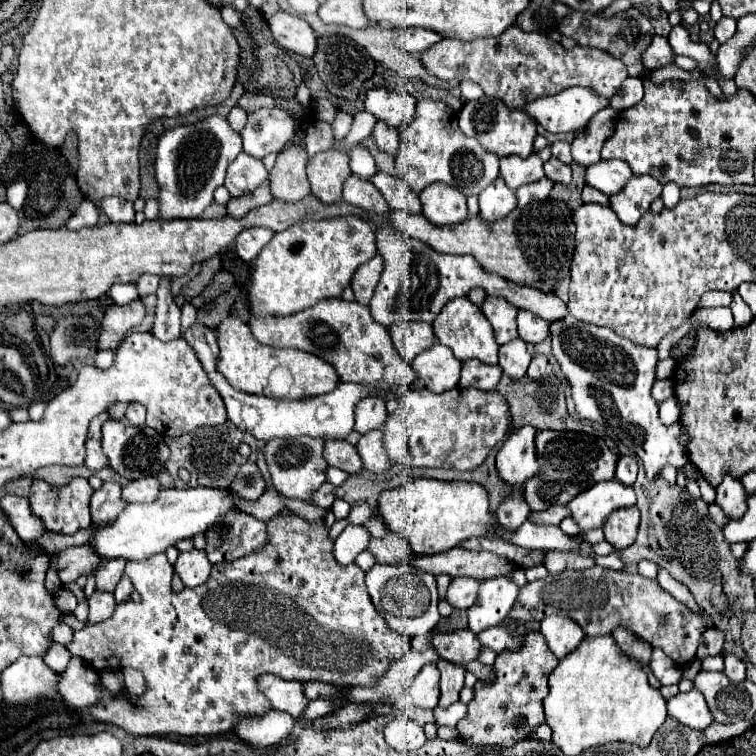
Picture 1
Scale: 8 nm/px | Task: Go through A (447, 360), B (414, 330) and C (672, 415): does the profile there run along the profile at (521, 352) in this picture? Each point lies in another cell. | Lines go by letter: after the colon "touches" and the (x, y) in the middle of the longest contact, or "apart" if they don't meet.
A: apart
B: apart
C: apart

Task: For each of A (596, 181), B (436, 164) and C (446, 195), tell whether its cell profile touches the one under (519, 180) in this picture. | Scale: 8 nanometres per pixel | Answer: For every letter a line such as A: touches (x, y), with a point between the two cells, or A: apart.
A: apart
B: touches (499, 167)
C: apart

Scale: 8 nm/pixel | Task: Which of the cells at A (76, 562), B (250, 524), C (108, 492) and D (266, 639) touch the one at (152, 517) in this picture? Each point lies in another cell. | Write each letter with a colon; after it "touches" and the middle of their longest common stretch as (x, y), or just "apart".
A: touches (97, 552)
B: touches (221, 520)
C: touches (111, 522)
D: touches (145, 558)

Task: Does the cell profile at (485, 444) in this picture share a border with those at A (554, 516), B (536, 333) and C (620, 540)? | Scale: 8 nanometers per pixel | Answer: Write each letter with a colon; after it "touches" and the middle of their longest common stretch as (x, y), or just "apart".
A: apart
B: apart
C: apart

